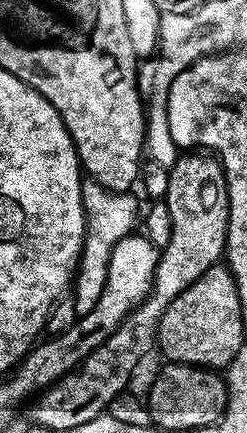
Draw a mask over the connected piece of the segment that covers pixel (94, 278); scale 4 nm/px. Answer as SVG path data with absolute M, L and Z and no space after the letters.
M84 180L82 185L82 205L86 215L86 233L83 238L82 253L73 277L74 304L77 315L88 316L93 311L101 291L108 279L109 257L113 247L121 238L129 235L136 227L139 205L132 192L114 192L105 190L99 182Z

